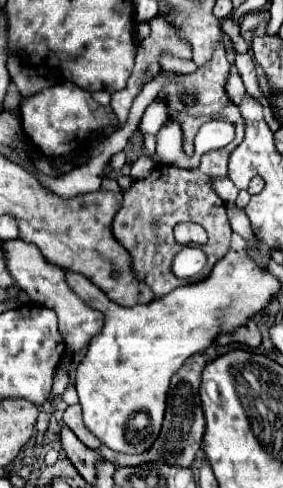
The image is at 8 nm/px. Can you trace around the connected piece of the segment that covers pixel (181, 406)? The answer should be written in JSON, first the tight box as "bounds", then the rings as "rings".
{"bounds":[101,352,205,466],"rings":[[[205,352],[193,354],[183,368],[171,378],[171,390],[167,396],[167,412],[163,420],[163,428],[159,432],[159,438],[153,442],[153,446],[141,454],[123,454],[109,450],[107,446],[101,446],[103,458],[113,462],[115,466],[141,466],[147,462],[165,462],[171,466],[191,466],[195,460],[197,450],[201,448],[201,438],[205,432],[205,418],[201,412],[201,400],[199,400],[199,386],[201,386],[201,370],[205,366]]]}

